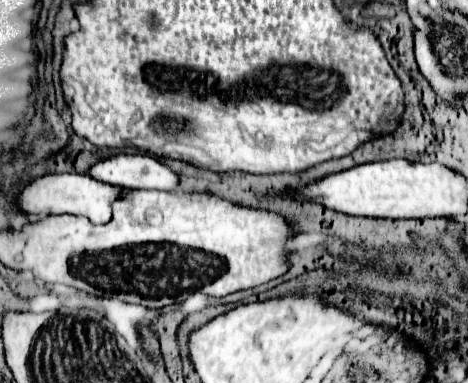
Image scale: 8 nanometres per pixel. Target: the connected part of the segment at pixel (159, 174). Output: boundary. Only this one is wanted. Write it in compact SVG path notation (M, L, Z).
M118 154L108 160L102 160L94 164L88 172L92 178L108 184L116 184L122 188L132 188L132 190L162 190L162 192L178 192L180 188L180 176L170 170L166 164L160 160L146 156L146 154Z

